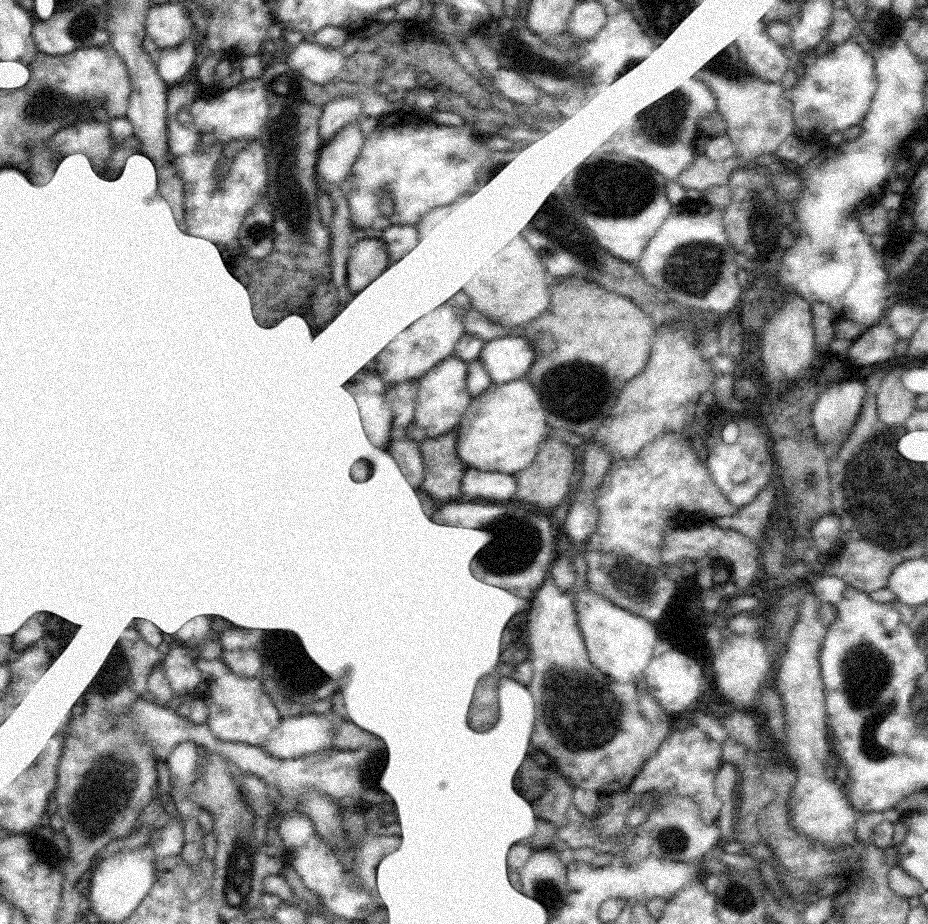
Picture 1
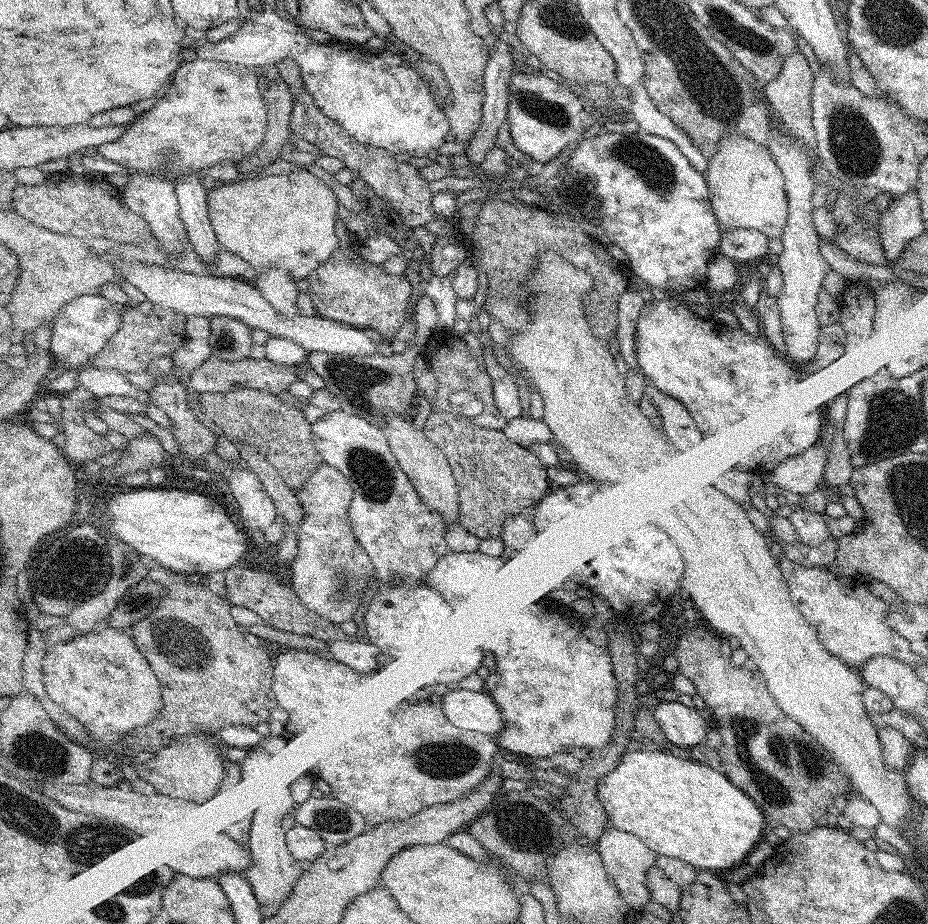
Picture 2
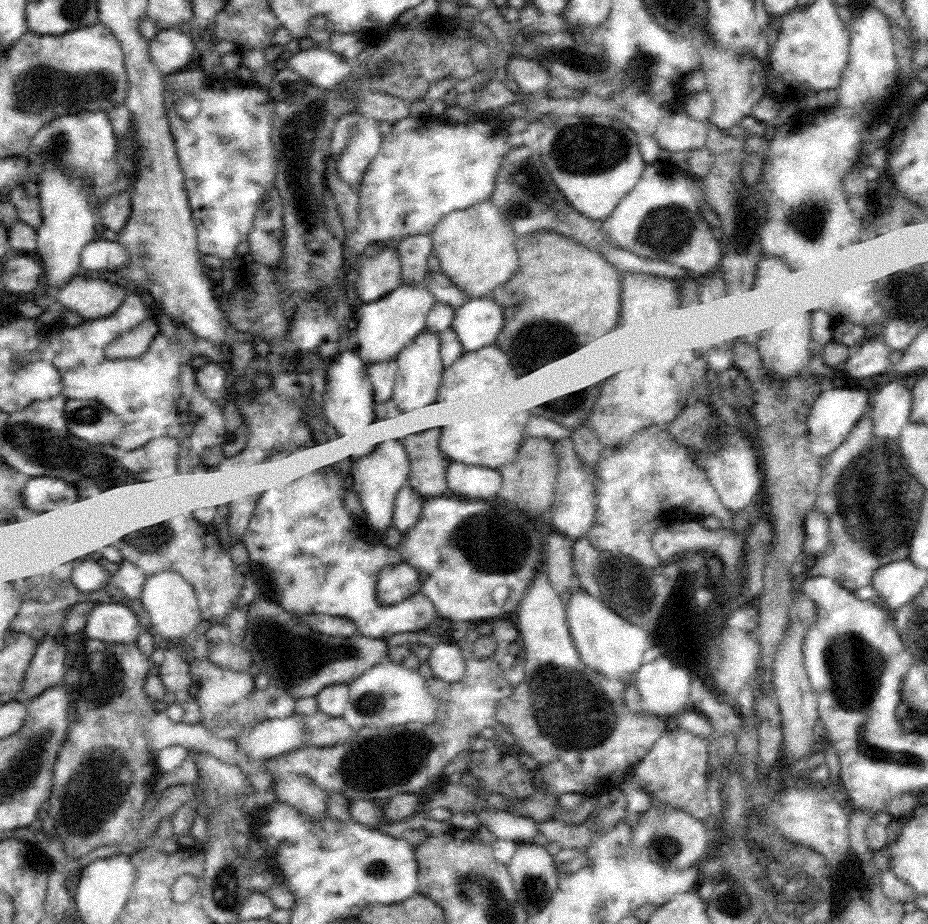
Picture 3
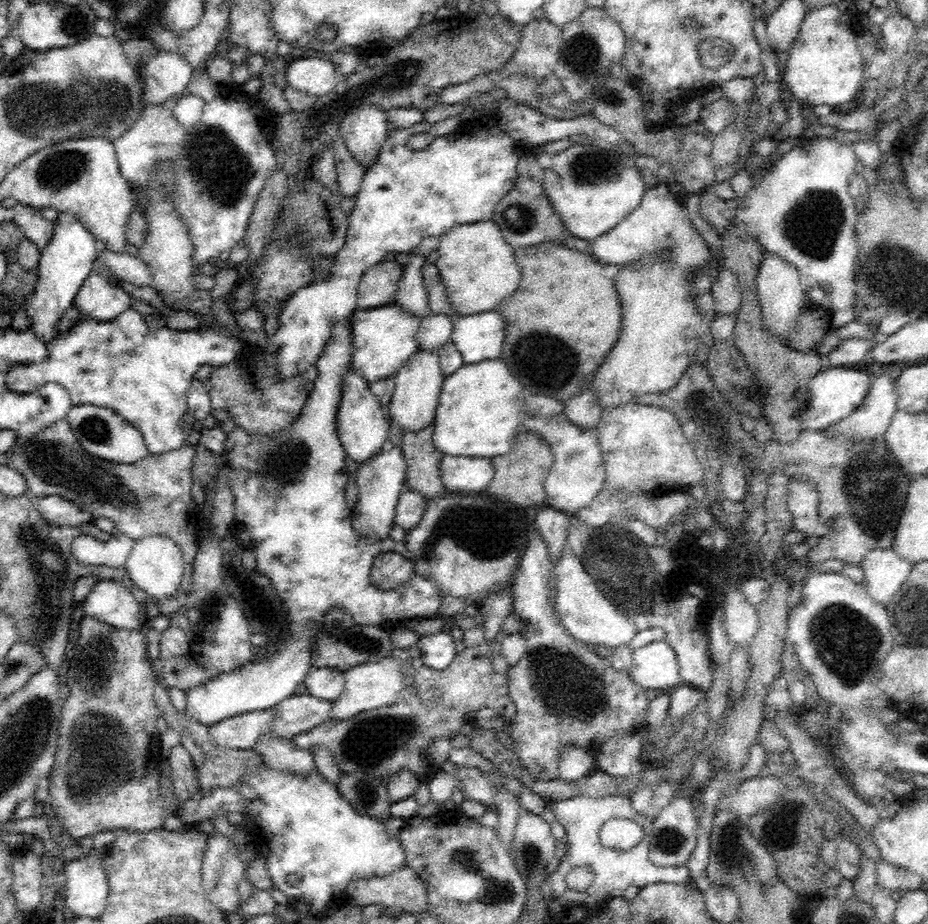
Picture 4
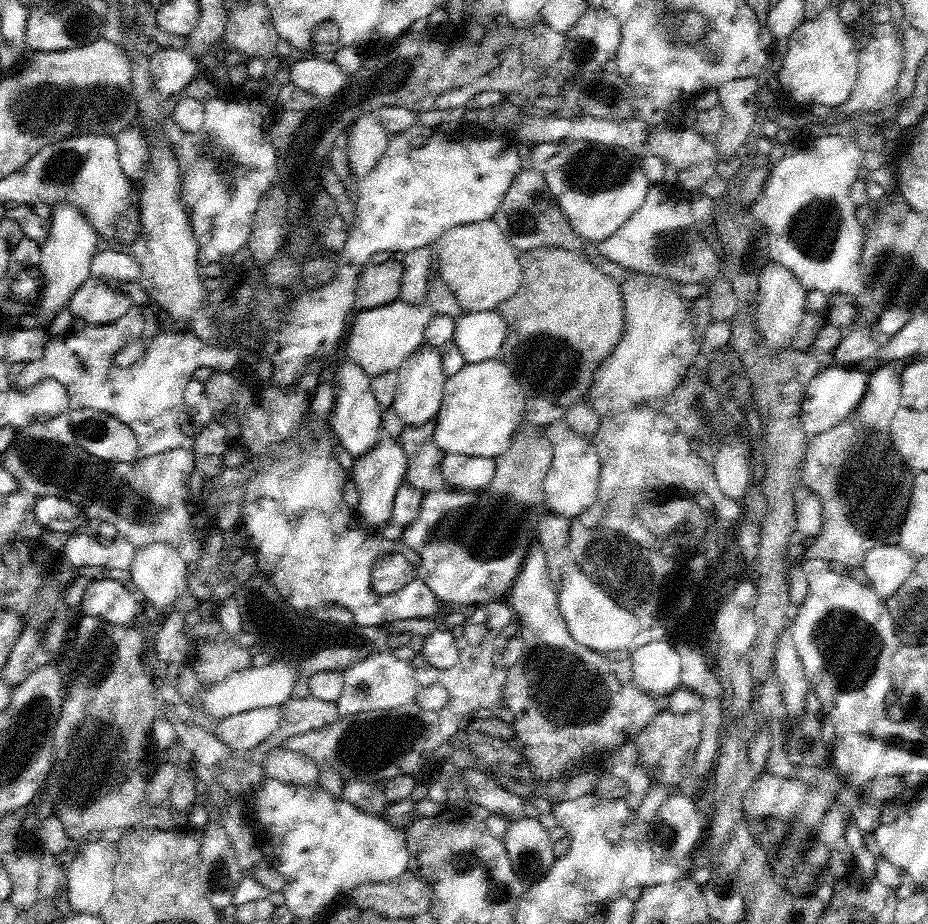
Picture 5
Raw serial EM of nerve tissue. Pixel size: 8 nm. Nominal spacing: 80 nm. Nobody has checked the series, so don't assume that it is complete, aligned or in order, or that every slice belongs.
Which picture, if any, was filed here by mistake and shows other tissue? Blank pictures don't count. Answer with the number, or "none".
2

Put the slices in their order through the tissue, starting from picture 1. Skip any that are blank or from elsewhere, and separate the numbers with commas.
1, 3, 5, 4

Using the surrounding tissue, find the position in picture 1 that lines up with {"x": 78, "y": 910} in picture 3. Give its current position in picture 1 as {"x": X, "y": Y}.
{"x": 90, "y": 908}

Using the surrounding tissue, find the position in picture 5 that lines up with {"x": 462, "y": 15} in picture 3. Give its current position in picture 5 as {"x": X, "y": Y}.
{"x": 468, "y": 33}

